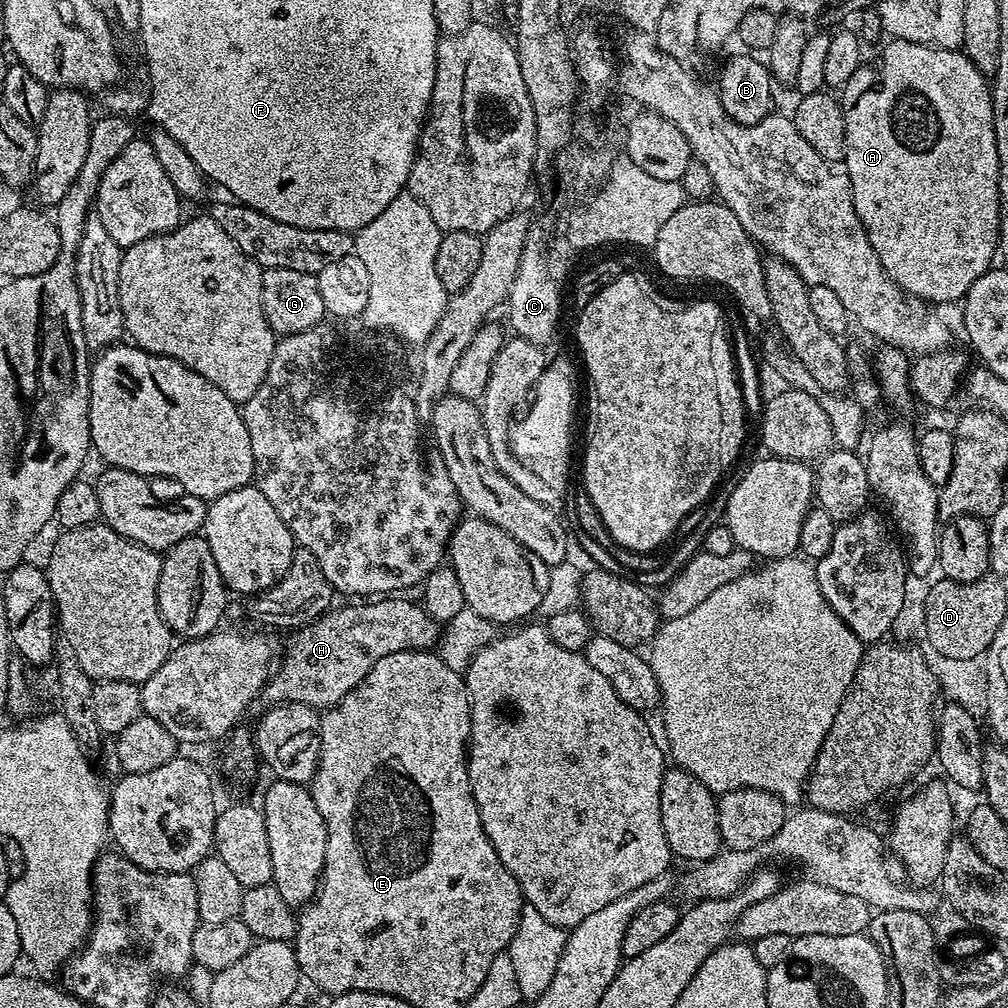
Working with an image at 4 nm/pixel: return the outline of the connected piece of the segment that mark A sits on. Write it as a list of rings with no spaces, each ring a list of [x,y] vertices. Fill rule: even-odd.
[[[893,39],[881,50],[880,56],[861,63],[860,68],[845,82],[842,89],[844,110],[844,159],[843,171],[850,178],[850,190],[854,198],[854,210],[882,262],[882,270],[909,297],[936,304],[948,304],[951,300],[963,301],[964,296],[993,267],[998,256],[1000,242],[1000,203],[998,202],[998,146],[994,146],[994,114],[992,93],[986,76],[975,68],[963,51],[954,48],[931,48],[929,44]]]

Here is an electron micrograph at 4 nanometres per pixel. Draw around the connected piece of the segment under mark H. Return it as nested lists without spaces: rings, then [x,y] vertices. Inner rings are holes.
[[[376,598],[371,602],[353,603],[356,604],[353,608],[337,607],[325,612],[319,620],[295,629],[284,652],[284,665],[281,668],[279,665],[269,675],[263,699],[268,699],[269,705],[291,702],[327,710],[346,698],[346,694],[374,670],[378,658],[386,654],[435,649],[441,640],[441,621],[433,618],[417,601],[415,604],[404,599],[408,598]]]

